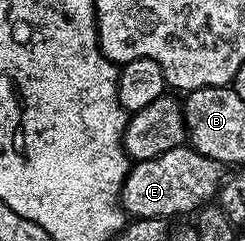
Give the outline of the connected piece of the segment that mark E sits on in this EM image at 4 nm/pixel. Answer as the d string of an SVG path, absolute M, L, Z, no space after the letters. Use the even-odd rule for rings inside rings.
M184 143L165 151L165 155L157 155L157 159L134 162L123 180L121 204L124 214L135 219L140 217L174 219L178 213L191 215L204 205L214 202L224 180L224 166L201 155L196 149L191 148L190 144Z

